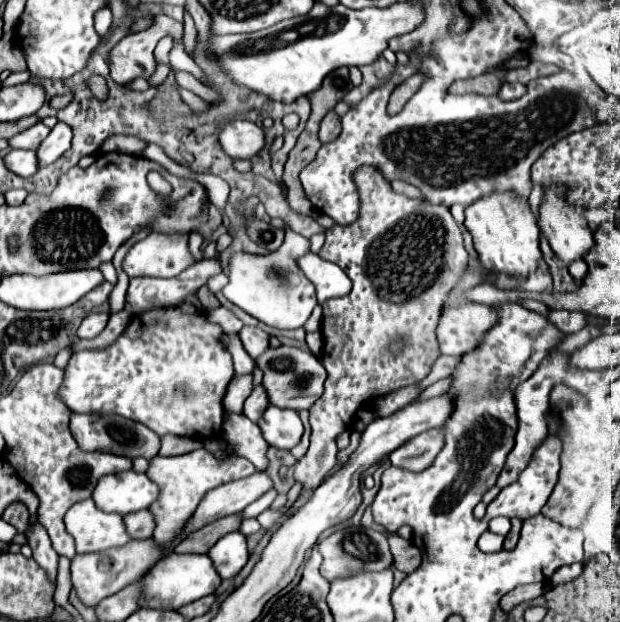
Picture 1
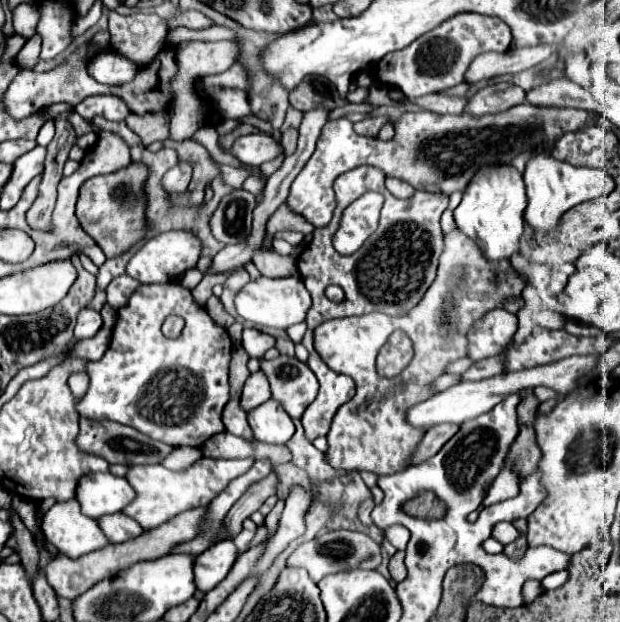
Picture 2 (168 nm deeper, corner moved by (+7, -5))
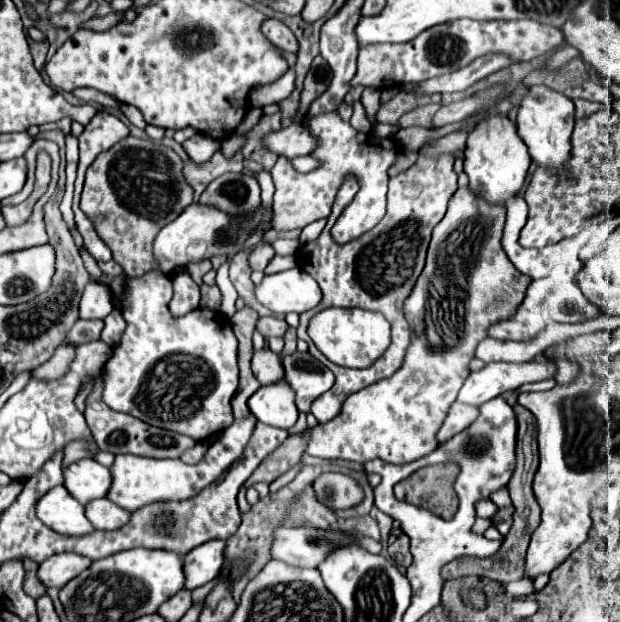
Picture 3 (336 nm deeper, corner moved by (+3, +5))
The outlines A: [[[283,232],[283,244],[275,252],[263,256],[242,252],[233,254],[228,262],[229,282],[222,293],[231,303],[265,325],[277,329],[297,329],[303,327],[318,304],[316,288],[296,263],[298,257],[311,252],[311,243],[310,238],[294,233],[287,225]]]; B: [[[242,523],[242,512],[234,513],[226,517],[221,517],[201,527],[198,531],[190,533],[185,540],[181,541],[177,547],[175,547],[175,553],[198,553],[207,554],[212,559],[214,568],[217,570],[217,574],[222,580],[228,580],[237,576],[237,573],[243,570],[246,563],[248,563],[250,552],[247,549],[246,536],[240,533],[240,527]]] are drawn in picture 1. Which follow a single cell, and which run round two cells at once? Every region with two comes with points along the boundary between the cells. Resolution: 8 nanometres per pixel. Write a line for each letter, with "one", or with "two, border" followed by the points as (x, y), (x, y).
A: one
B: two, border (239, 531), (232, 530), (228, 532), (205, 553)

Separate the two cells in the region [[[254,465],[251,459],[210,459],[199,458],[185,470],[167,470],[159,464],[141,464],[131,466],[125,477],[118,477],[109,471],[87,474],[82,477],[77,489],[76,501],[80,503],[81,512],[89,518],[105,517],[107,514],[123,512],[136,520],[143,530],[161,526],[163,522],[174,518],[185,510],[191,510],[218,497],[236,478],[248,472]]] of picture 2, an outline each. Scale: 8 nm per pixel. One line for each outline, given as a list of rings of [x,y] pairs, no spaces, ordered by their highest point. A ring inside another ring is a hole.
[[[199,458],[185,470],[167,470],[159,464],[141,464],[131,466],[126,473],[126,480],[135,490],[135,499],[123,510],[130,518],[136,520],[143,530],[161,526],[163,522],[174,518],[185,510],[191,510],[202,505],[209,505],[210,501],[218,497],[236,478],[248,472],[254,465],[251,459],[210,459]]]
[[[102,471],[102,473],[92,473],[82,477],[75,500],[80,503],[83,514],[98,521],[98,518],[105,517],[107,514],[123,512],[126,506],[129,506],[134,499],[135,490],[126,480],[126,477],[118,477],[109,471]]]

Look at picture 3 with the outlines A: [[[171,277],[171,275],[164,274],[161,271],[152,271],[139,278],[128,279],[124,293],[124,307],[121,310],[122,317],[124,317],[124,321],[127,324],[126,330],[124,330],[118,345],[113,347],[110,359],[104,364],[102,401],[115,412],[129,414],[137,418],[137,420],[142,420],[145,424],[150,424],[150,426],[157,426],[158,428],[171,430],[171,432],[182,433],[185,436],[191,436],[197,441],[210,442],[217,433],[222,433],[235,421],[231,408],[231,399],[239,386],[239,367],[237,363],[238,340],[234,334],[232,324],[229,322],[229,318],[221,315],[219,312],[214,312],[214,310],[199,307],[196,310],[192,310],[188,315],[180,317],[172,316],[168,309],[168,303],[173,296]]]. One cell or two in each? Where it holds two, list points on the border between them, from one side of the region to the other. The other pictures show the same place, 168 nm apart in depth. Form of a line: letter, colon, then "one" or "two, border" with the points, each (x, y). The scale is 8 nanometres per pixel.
A: one

